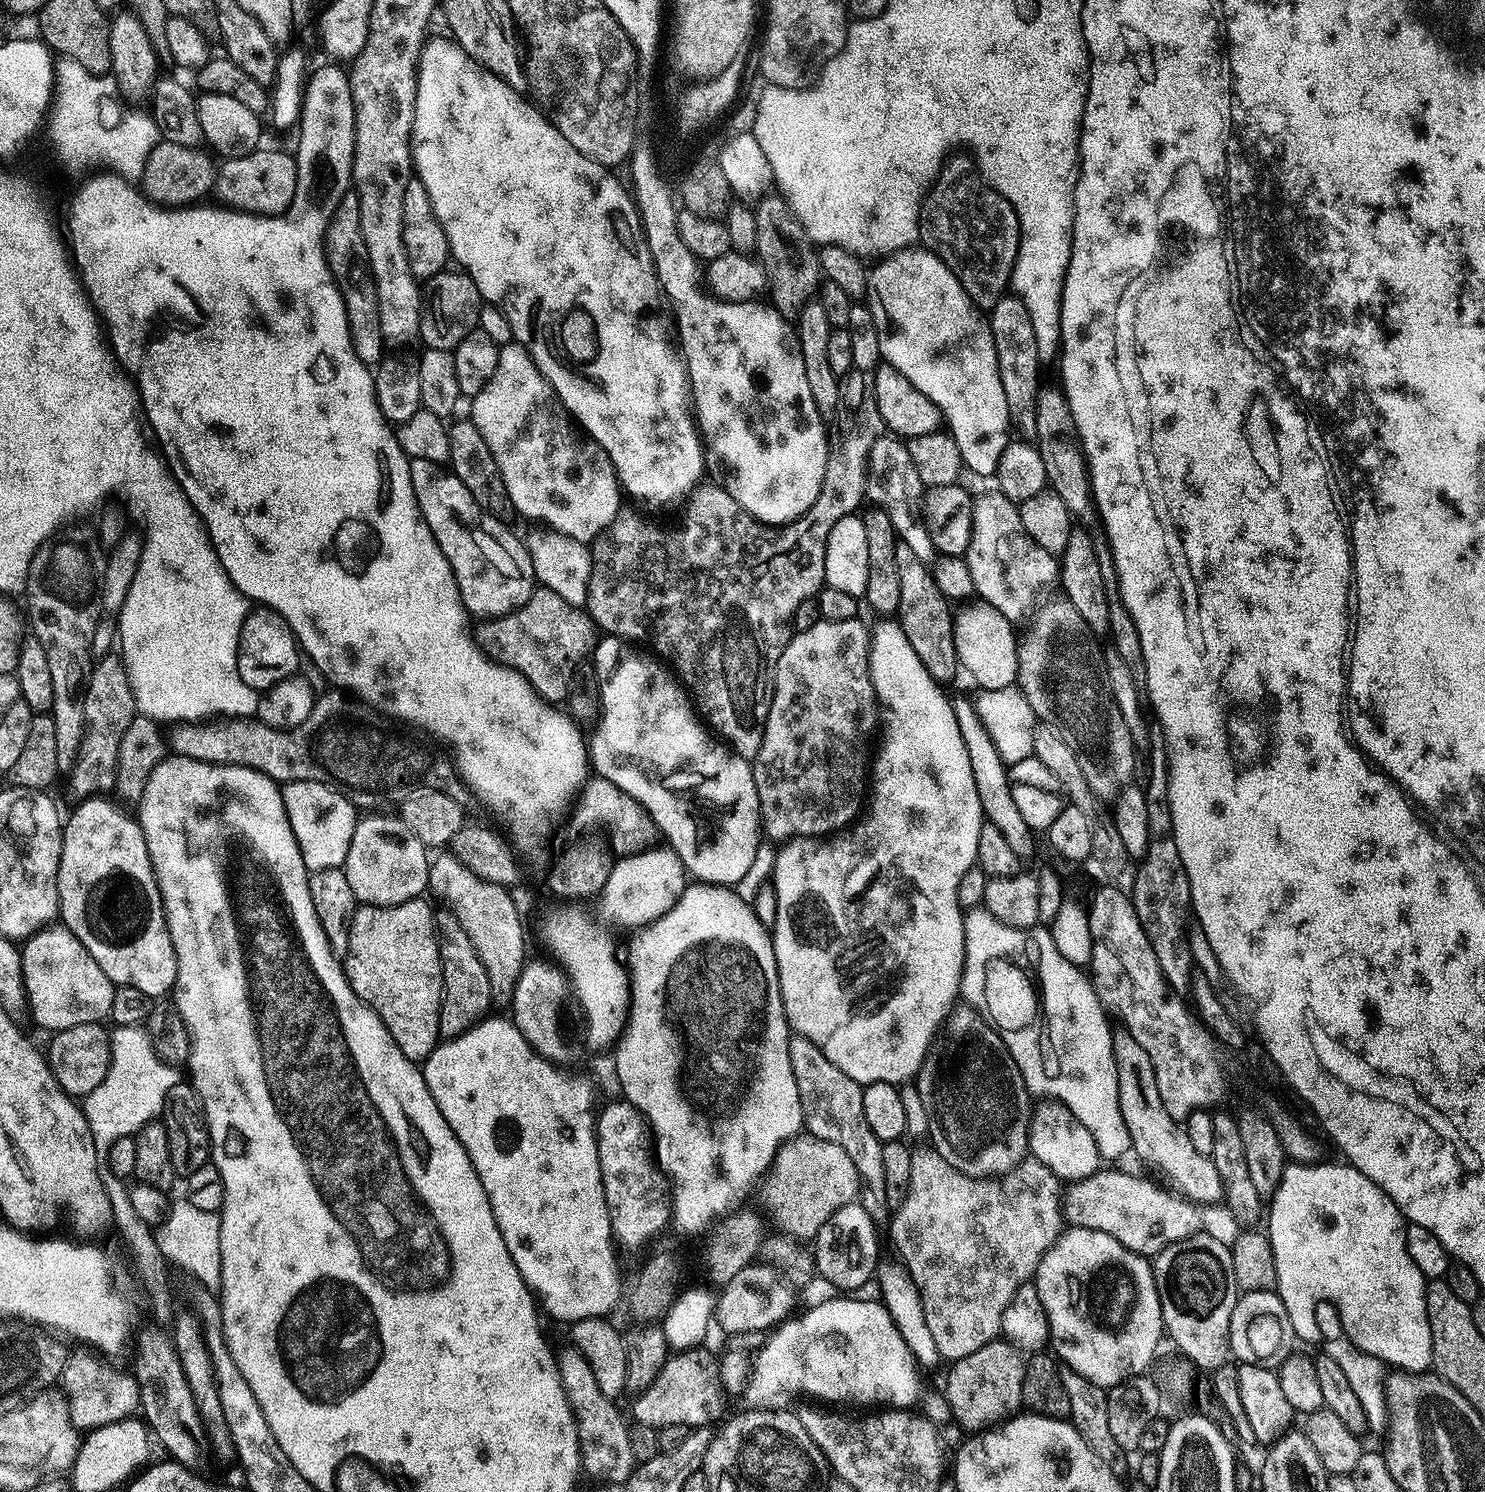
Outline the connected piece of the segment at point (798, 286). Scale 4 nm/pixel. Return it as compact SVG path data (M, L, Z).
M765 195L755 205L754 211L756 214L754 252L764 265L764 273L768 276L767 291L772 292L770 303L784 316L795 318L800 315L801 305L811 297L822 280L817 245L812 243L802 222L792 213L788 201L783 196Z

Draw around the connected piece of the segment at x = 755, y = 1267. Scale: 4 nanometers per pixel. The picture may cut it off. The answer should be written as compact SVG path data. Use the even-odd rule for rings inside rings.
M753 1262L734 1278L730 1278L718 1292L714 1320L728 1332L764 1332L775 1329L785 1323L792 1312L792 1307L798 1304L798 1296L793 1285L789 1284L771 1264Z

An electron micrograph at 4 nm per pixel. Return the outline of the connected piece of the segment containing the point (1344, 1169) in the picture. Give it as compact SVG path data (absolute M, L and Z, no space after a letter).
M1347 1162L1340 1164L1292 1164L1285 1163L1284 1173L1280 1178L1280 1184L1270 1197L1270 1203L1266 1208L1266 1231L1268 1241L1274 1250L1274 1266L1276 1267L1276 1286L1280 1301L1286 1306L1286 1314L1290 1318L1290 1326L1294 1326L1294 1334L1297 1341L1307 1342L1312 1333L1311 1322L1313 1321L1313 1303L1325 1295L1338 1297L1343 1304L1345 1324L1348 1324L1349 1331L1356 1333L1357 1347L1378 1358L1386 1366L1402 1372L1427 1372L1432 1368L1432 1331L1430 1330L1430 1318L1426 1314L1426 1298L1428 1290L1422 1270L1414 1266L1410 1258L1410 1250L1406 1250L1406 1221L1400 1215L1398 1206L1389 1196L1386 1196L1382 1189L1366 1174L1362 1174Z

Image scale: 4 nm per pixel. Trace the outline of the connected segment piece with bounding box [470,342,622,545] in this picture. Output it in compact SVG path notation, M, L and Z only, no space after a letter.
M511 342L501 347L498 354L498 367L494 369L490 382L486 382L486 386L482 386L482 390L477 396L471 397L470 404L472 404L470 418L474 422L474 426L478 426L478 434L482 434L482 438L486 438L486 446L490 450L490 454L494 454L494 462L498 462L498 470L502 474L502 482L506 482L506 494L508 495L509 505L515 511L517 508L526 519L537 520L540 523L537 525L554 532L560 532L566 538L572 538L582 544L591 545L593 540L600 539L605 530L614 522L614 518L620 515L622 511L622 505L620 505L622 489L616 478L616 472L612 469L608 455L601 448L596 447L591 439L577 427L572 417L564 411L564 406L557 400L556 393L552 391L543 374L538 370L538 366L534 366L530 354L521 344Z

